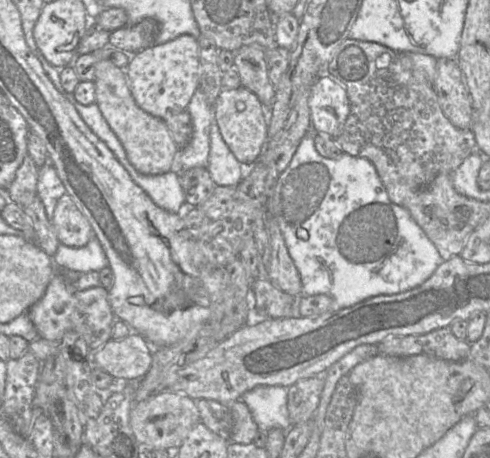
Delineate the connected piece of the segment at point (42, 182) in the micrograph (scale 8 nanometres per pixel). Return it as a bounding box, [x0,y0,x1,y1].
[37,155,66,219]

